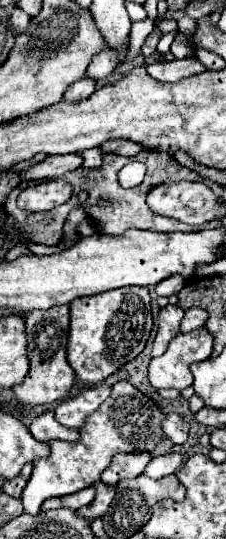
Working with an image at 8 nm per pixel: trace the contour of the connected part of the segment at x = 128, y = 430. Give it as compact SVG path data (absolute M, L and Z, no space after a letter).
M116 382L112 386L112 394L102 402L102 406L86 418L82 426L80 438L76 442L50 442L52 454L48 458L34 460L34 470L30 482L22 492L22 504L28 514L38 514L44 500L52 496L66 496L78 490L84 490L100 480L104 468L110 466L112 456L120 452L152 452L162 438L162 420L164 414L160 408L136 390L130 382Z

